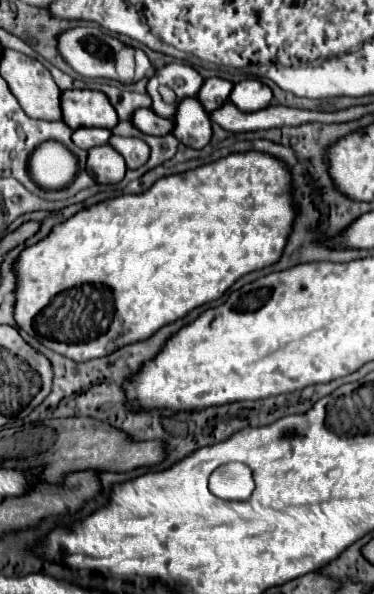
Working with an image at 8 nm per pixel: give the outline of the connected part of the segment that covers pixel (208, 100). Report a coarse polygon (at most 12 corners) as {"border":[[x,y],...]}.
{"border":[[208,78],[198,94],[206,112],[228,102],[232,84]]}

